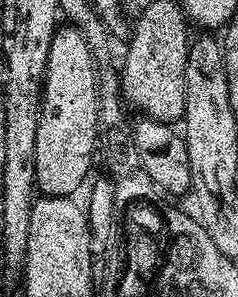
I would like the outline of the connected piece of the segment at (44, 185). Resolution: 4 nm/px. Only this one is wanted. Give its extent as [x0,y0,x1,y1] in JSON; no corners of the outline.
[36,25,98,196]

